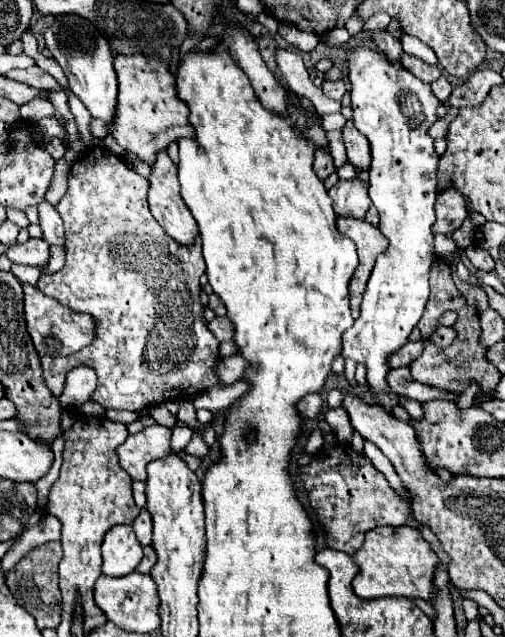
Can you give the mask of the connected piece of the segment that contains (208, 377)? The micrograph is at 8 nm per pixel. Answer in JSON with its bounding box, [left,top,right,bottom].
[38,148,218,410]

